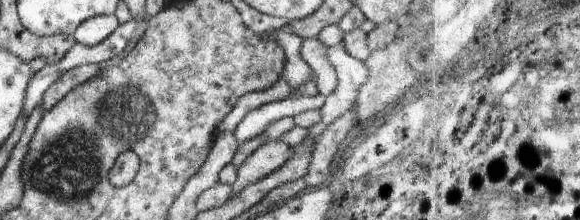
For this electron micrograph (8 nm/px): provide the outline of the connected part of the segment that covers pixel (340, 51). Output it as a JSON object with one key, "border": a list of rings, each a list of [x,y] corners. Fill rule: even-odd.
{"border":[[[342,43],[329,47],[326,56],[336,71],[338,86],[326,97],[324,106],[320,108],[322,115],[320,122],[308,130],[307,141],[312,146],[312,150],[320,135],[326,132],[326,128],[354,107],[360,87],[369,77],[368,68],[363,62],[350,56],[344,50]]]}

